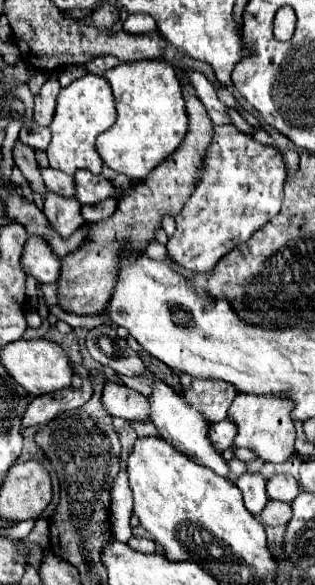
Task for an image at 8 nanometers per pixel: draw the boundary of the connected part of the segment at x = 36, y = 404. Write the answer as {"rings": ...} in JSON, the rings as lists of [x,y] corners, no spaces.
{"rings":[[[85,380],[83,390],[61,390],[55,394],[41,394],[35,396],[29,402],[27,412],[21,418],[21,426],[23,428],[31,428],[31,426],[39,426],[39,424],[47,424],[51,422],[55,416],[67,412],[67,410],[75,410],[79,406],[83,406],[93,394],[91,384]]]}

